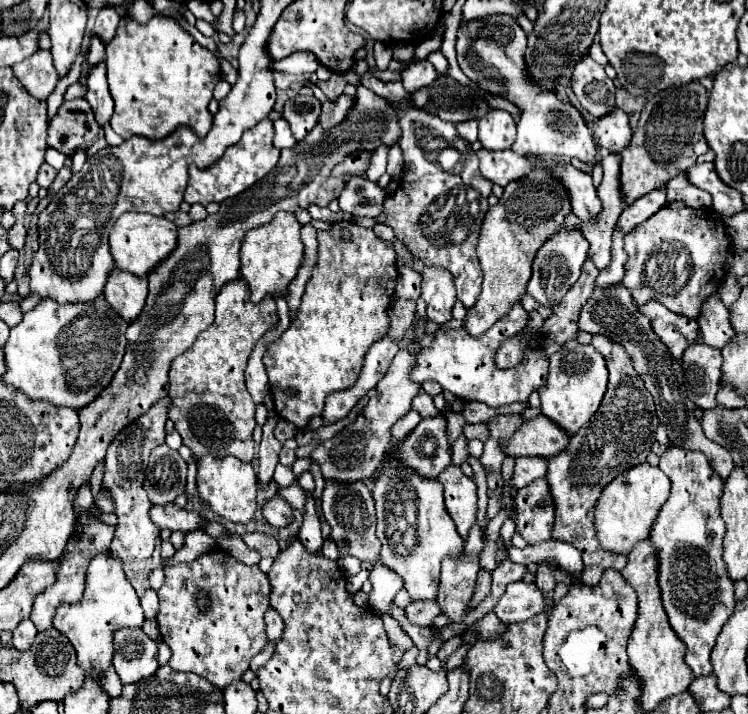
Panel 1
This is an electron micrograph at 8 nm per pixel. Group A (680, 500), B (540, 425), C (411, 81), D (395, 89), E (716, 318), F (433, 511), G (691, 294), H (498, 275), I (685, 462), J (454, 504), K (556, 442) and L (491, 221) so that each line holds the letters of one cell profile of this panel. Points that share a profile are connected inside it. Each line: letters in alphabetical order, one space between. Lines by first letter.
A I
B K
C
D
E
F
G
H L
J

